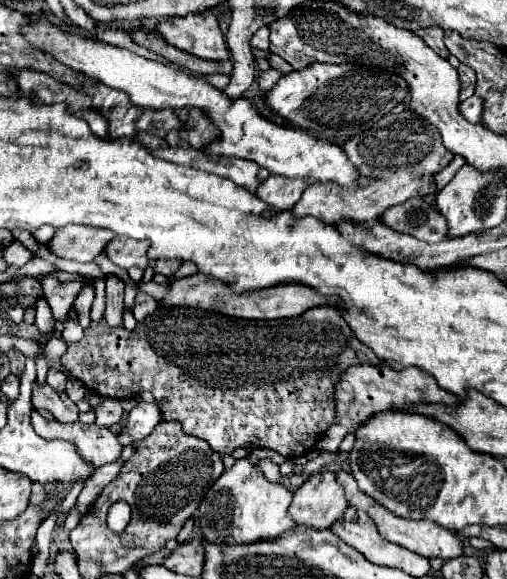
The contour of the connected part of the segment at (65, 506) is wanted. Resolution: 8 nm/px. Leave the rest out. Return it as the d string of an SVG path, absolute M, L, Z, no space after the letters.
M75 484L75 486L69 490L69 494L63 498L63 502L61 502L59 508L61 508L63 512L69 512L69 510L75 506L75 500L77 500L79 492L81 492L81 484Z

